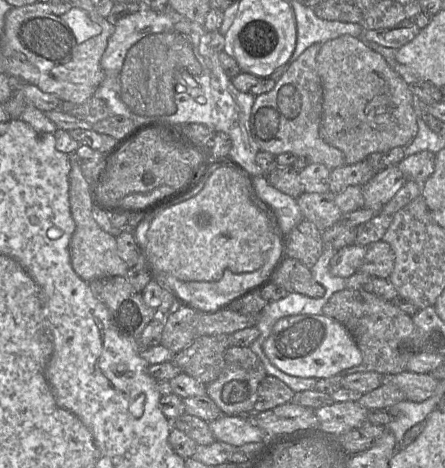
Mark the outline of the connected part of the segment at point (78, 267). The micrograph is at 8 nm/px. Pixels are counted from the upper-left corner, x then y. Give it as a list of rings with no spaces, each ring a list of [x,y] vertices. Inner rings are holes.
[[[75,152],[68,155],[70,156],[69,203],[75,222],[75,231],[69,245],[72,267],[76,274],[86,282],[102,277],[126,277],[129,267],[119,255],[116,237],[105,232],[94,218],[92,185],[84,177]]]

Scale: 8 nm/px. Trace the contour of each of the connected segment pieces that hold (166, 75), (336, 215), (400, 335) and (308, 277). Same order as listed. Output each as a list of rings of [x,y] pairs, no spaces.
[[[143,6],[139,11],[120,18],[115,22],[114,26],[115,30],[108,39],[107,48],[104,51],[100,61],[104,78],[94,93],[94,96],[103,99],[106,102],[111,111],[111,115],[119,115],[129,118],[137,123],[136,127],[156,125],[174,129],[174,126],[198,123],[206,125],[215,132],[225,132],[230,137],[232,143],[228,158],[242,167],[250,176],[261,176],[262,171],[255,161],[259,147],[250,135],[250,114],[256,96],[250,92],[240,92],[234,87],[231,78],[227,76],[220,64],[219,53],[215,52],[210,45],[211,32],[208,32],[204,28],[204,25],[193,22],[174,10],[170,11],[169,13],[158,13],[153,11],[149,6]]]
[[[304,192],[296,201],[303,219],[311,221],[321,231],[334,225],[343,215],[335,203],[335,194],[331,192]]]
[[[345,288],[335,292],[322,309],[322,313],[343,324],[362,353],[362,362],[340,374],[374,371],[383,375],[407,371],[409,360],[418,351],[418,331],[412,316],[392,301],[384,300],[366,290]]]
[[[287,256],[271,272],[270,282],[282,286],[288,293],[296,292],[312,298],[320,298],[325,293],[324,286],[314,279],[308,266]]]

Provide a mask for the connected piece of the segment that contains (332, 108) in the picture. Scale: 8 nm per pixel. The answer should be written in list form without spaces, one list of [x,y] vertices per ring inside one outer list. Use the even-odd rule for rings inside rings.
[[[341,35],[323,43],[317,54],[317,71],[323,89],[320,137],[344,154],[345,164],[364,161],[374,152],[405,147],[417,135],[419,107],[405,80],[362,38]]]

